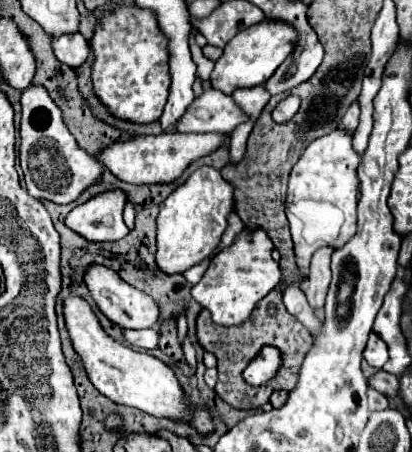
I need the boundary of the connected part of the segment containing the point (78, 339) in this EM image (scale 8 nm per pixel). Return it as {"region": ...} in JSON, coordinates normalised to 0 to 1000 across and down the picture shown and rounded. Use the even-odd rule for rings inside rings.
{"region":[[[192,655],[163,659],[158,712],[163,712],[163,730],[177,752],[177,770],[197,783],[206,819],[216,827],[216,841],[231,850],[231,858],[245,872],[255,872],[260,881],[269,881],[284,894],[337,903],[381,925],[400,925],[400,920],[405,925],[459,925],[468,934],[468,942],[493,960],[517,951],[507,912],[498,903],[478,903],[473,894],[464,894],[444,881],[439,854],[434,854],[420,819],[400,801],[362,788],[357,779],[333,779],[313,765],[299,765],[299,761],[269,752],[250,735],[221,677],[201,659],[192,659]]]}

